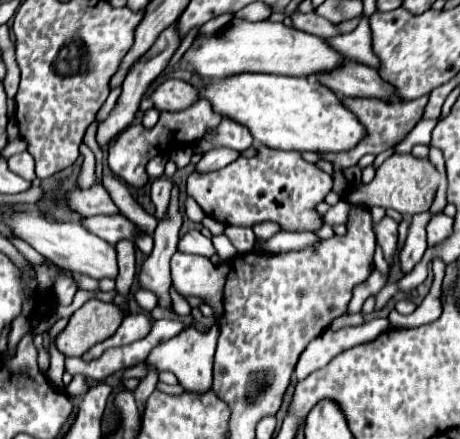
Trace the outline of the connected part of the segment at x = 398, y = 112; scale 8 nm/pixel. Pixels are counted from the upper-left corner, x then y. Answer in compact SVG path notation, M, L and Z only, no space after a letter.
M425 94L425 96L421 96L421 98L413 100L413 102L393 102L393 104L387 104L383 100L375 100L375 98L341 98L341 102L363 124L365 138L353 150L347 150L347 152L325 152L325 154L319 154L319 156L323 160L331 162L331 166L333 166L333 192L337 196L345 197L352 186L345 178L343 170L350 166L355 166L361 156L369 154L369 152L379 154L379 152L391 148L393 144L397 144L399 140L403 140L413 130L413 126L423 118L423 110L425 110L425 106L429 102L429 94Z

